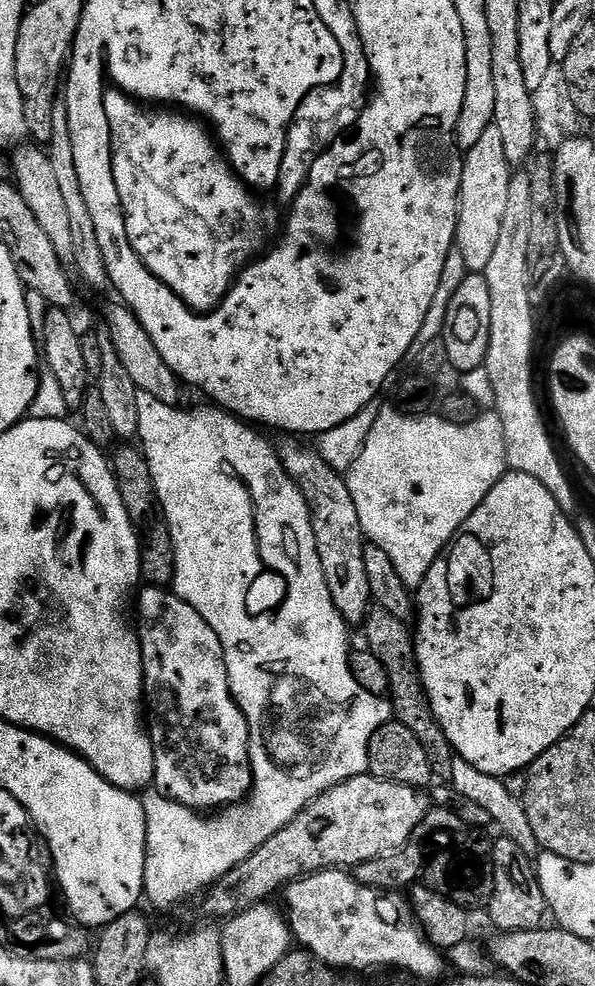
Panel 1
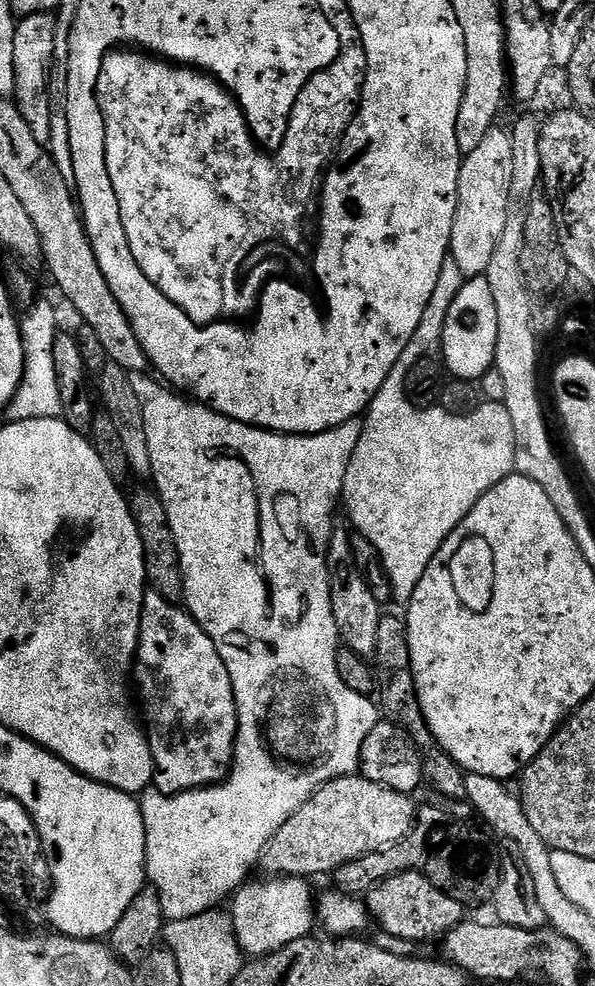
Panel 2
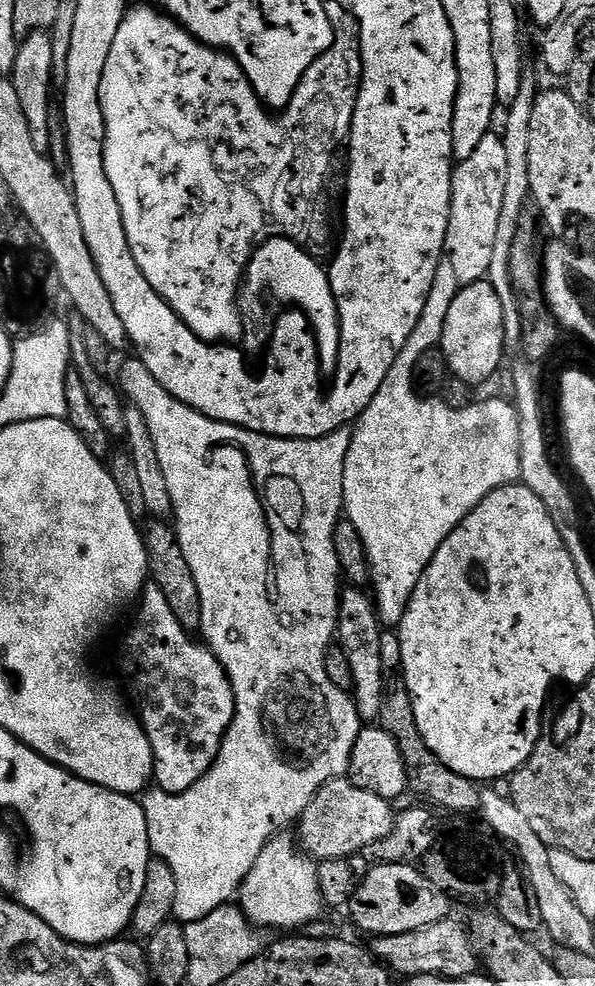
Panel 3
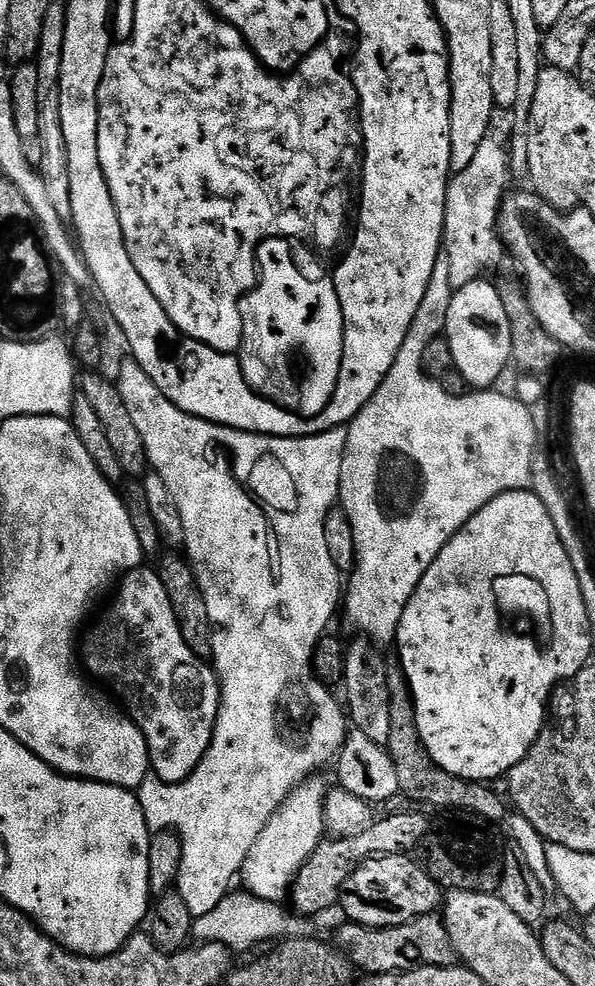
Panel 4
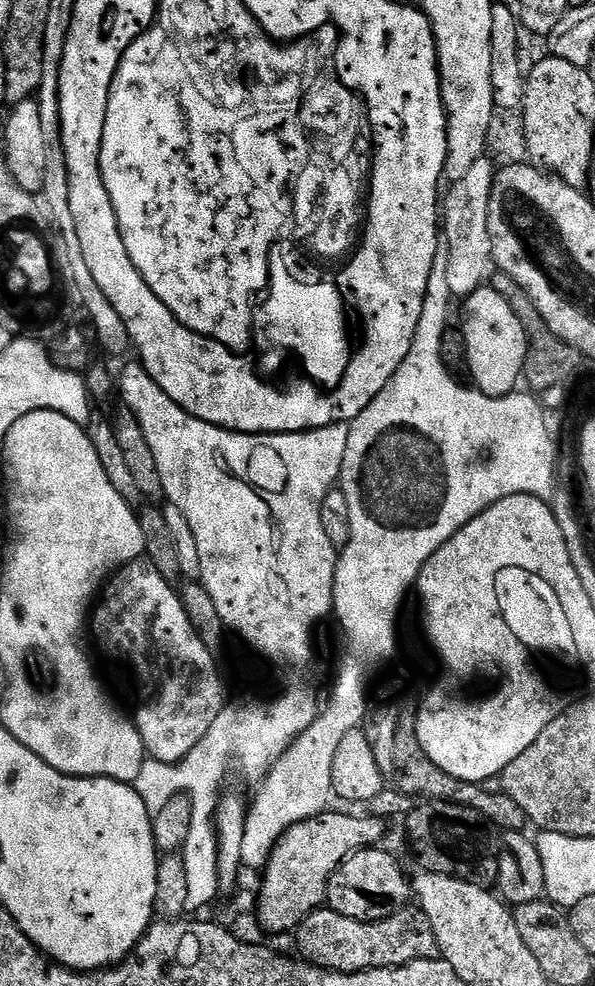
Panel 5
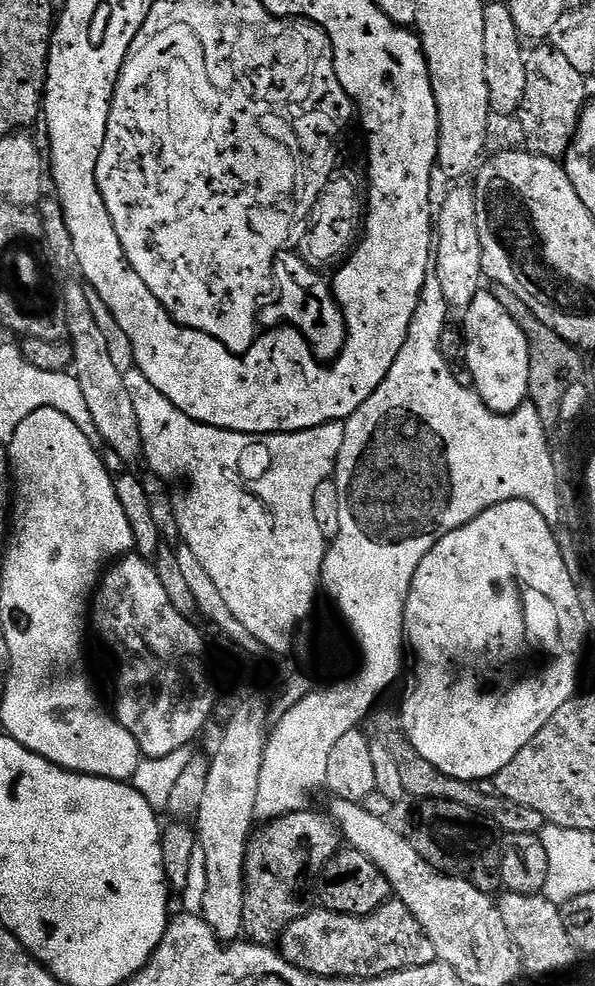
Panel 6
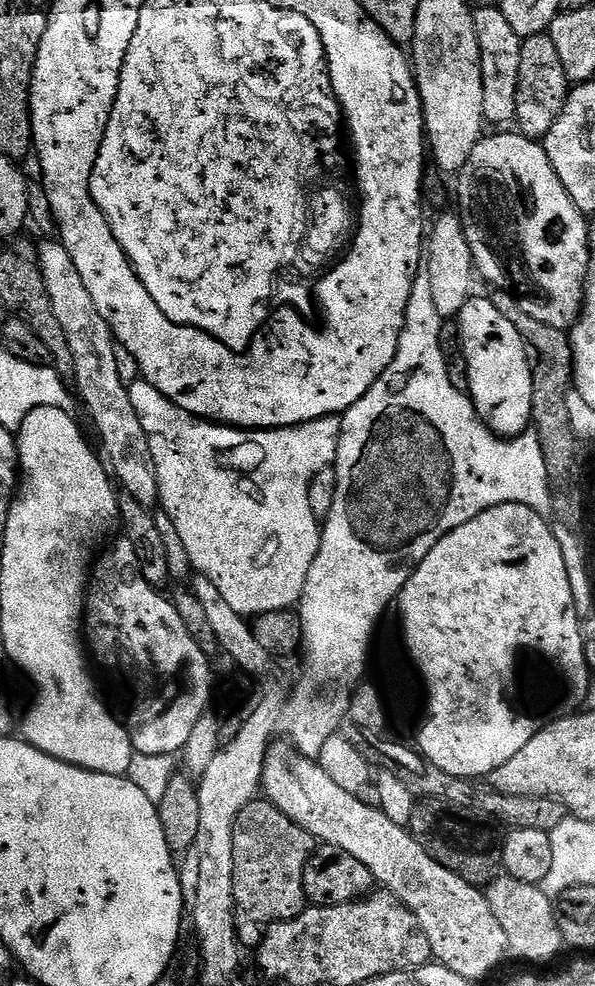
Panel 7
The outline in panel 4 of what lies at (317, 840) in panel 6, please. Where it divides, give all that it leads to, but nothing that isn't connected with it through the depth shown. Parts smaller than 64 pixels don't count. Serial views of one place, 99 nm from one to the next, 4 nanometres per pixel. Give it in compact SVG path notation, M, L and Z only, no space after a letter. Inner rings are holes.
M415 810L408 814L385 815L362 834L325 839L296 875L290 893L291 907L301 916L316 918L319 912L337 907L340 893L344 891L344 883L364 860L369 860L372 856L407 856L415 853L415 848L417 851L423 845L424 837L430 831L430 823L428 824L427 818L421 812L423 811Z

